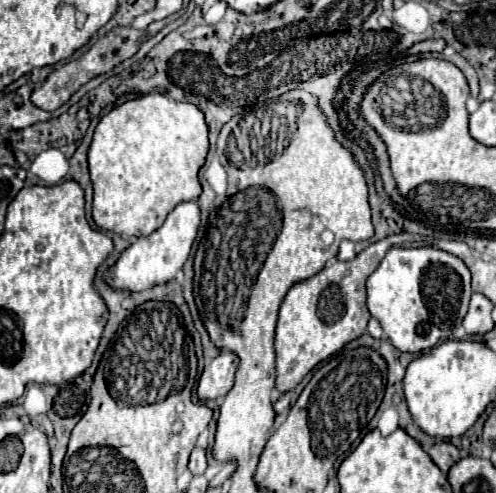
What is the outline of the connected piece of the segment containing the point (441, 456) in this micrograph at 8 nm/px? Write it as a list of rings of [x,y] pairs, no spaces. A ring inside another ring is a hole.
[[[449,441],[435,443],[435,445],[429,449],[429,457],[433,459],[433,463],[435,463],[443,473],[447,473],[449,467],[459,459],[459,449],[457,449],[455,445],[451,445]]]

